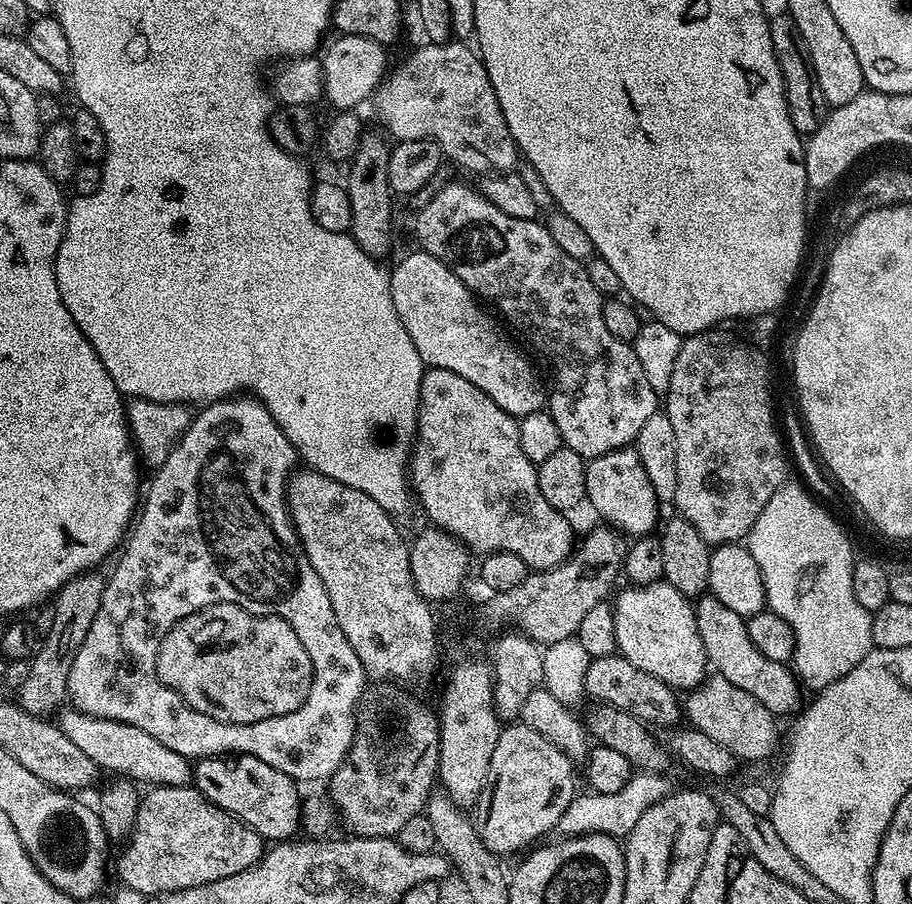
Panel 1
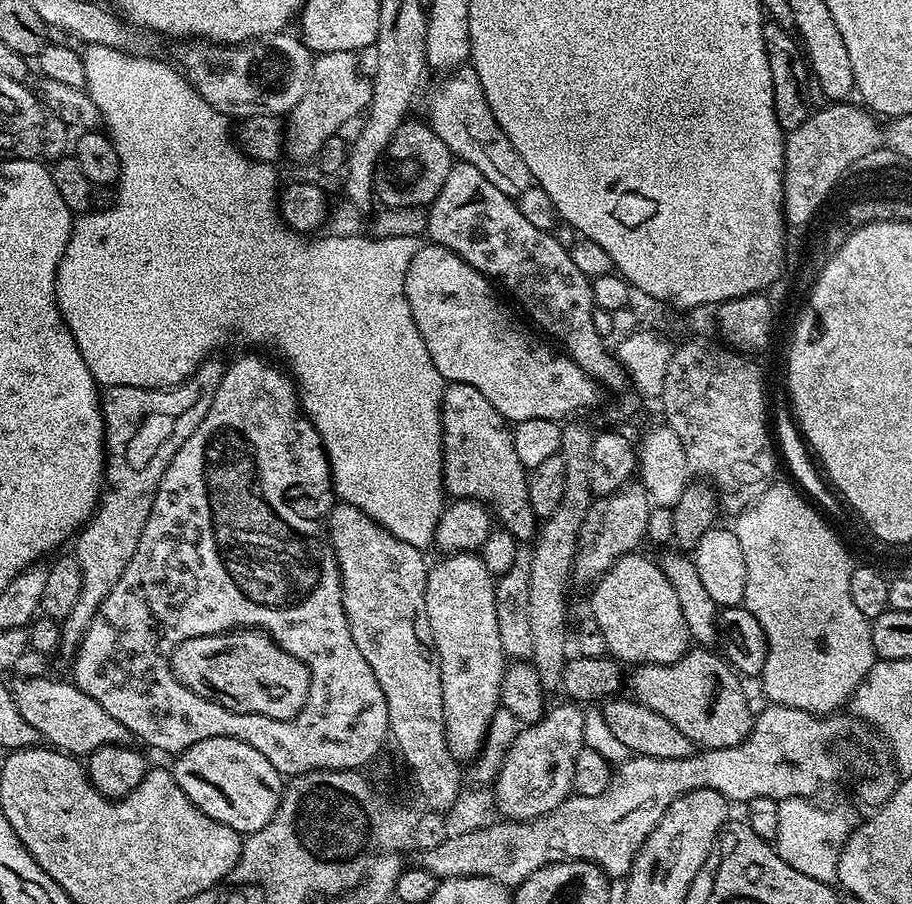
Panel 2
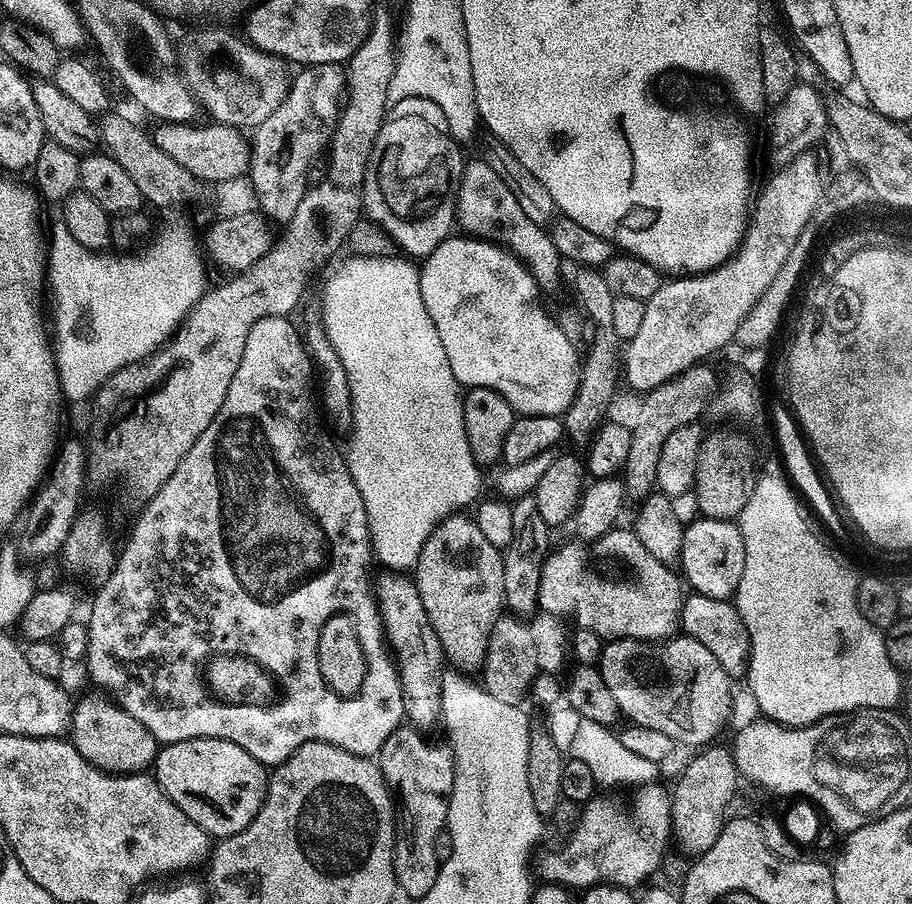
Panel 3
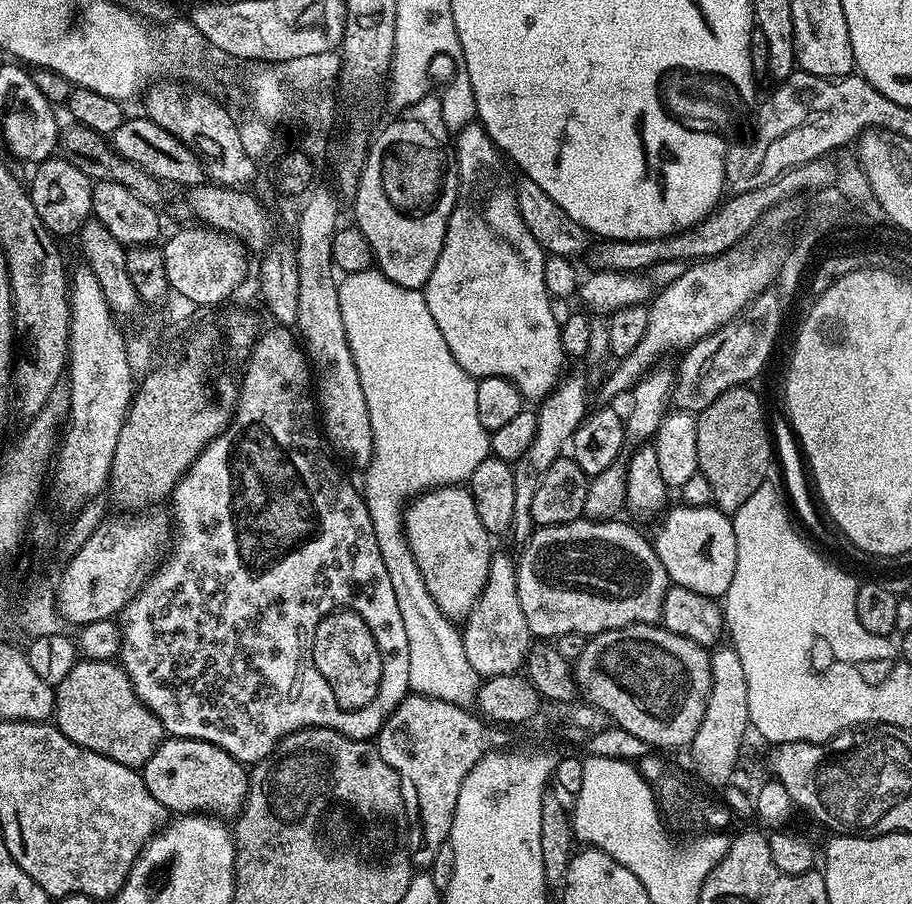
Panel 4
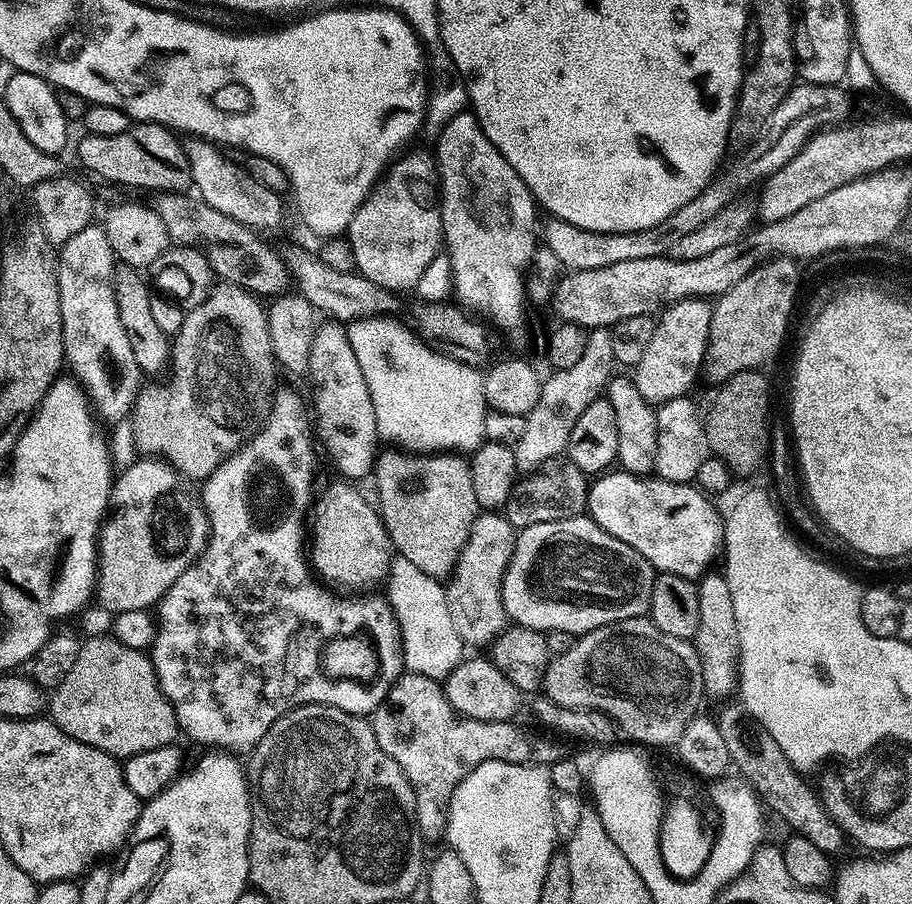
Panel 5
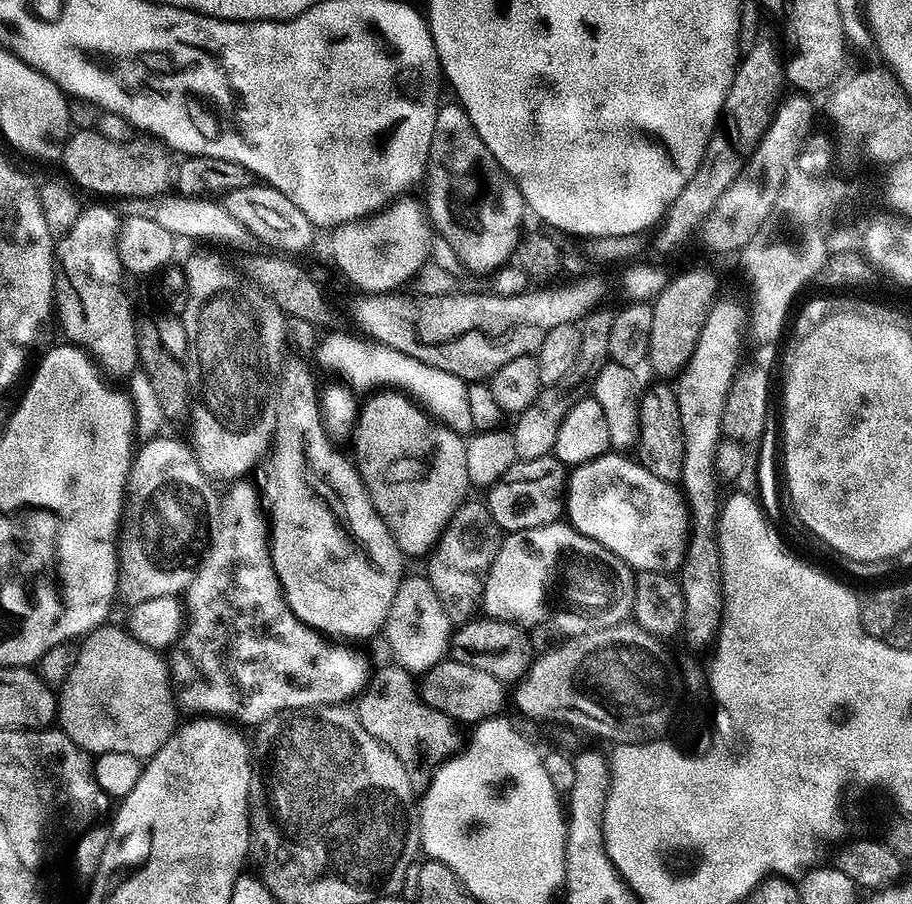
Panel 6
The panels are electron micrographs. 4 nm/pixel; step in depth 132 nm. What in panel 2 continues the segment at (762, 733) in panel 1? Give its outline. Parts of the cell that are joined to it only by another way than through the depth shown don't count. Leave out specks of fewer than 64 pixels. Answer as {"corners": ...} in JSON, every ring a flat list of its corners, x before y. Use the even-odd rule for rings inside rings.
{"corners":[[693,647,673,664,642,664,633,672,631,695,650,706,654,714,674,722,701,749,738,746,752,733,754,708,752,712,740,689,741,677,727,660,707,647]]}

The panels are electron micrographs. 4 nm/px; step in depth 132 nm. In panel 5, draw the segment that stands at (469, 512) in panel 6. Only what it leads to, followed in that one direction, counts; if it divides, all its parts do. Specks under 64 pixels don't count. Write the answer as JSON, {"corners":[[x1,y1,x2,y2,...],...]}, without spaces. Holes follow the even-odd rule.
{"corners":[[486,512,478,516,471,528,470,538,460,552,459,561,445,585,447,606,454,630,458,630,465,645,491,645,509,623,501,596,505,571,513,557,517,531,507,519,496,512]]}

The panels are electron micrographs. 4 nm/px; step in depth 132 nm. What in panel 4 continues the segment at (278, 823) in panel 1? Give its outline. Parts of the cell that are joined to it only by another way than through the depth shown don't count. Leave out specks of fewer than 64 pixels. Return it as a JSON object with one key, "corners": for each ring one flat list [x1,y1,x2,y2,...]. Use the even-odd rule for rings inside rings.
{"corners":[[166,738,142,769,146,790,172,814,203,814,209,818,235,818,244,810,250,772,226,750,205,740]]}

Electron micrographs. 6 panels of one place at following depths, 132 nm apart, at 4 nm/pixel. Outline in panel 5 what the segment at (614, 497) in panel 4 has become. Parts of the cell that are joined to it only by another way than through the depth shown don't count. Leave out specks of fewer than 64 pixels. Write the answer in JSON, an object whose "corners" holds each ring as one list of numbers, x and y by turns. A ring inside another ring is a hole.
{"corners":[[704,298,680,300,659,313,650,347,642,362,634,365,634,379,640,397,651,406,659,406,691,393,692,383,701,375,704,346,708,343,713,305]]}

